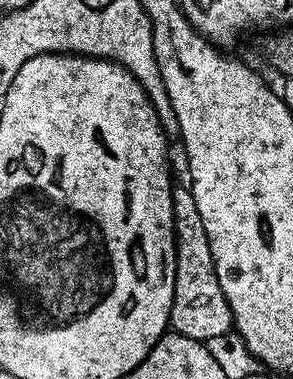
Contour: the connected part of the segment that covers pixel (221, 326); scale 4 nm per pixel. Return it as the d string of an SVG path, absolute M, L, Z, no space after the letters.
M175 187L172 194L174 210L174 245L176 246L176 282L170 311L169 327L179 336L205 342L208 338L220 338L231 331L234 319L232 310L220 290L220 278L216 278L216 266L212 258L212 246L208 242L208 230L196 210L196 198L189 187Z

